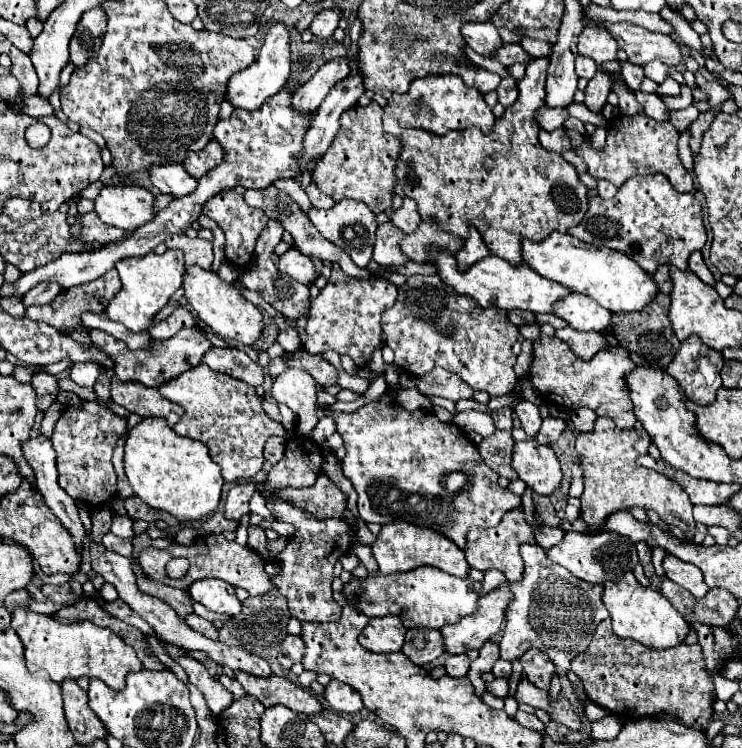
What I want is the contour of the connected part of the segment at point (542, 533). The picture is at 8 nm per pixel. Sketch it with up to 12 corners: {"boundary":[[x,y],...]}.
{"boundary":[[537,528],[539,546],[550,549],[563,540],[561,528]]}

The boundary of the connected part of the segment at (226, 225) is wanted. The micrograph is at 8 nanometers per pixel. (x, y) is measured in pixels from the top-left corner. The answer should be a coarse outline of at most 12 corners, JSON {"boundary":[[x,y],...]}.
{"boundary":[[221,192],[203,212],[225,234],[225,258],[243,270],[267,224],[263,210]]}

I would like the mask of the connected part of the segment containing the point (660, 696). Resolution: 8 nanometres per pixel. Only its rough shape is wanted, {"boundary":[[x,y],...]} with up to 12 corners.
{"boundary":[[609,617],[573,658],[591,702],[623,720],[705,728],[715,688],[699,644],[661,652]]}

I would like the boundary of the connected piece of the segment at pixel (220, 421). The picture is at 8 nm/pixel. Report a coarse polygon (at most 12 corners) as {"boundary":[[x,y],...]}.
{"boundary":[[199,364],[159,388],[173,428],[209,446],[225,482],[287,438],[255,388]]}

